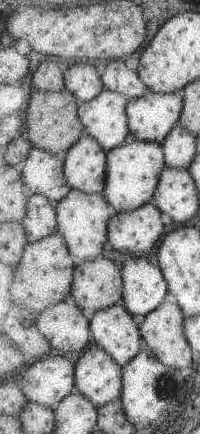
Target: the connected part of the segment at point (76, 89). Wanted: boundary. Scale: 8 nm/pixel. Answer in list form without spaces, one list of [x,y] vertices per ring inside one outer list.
[[[88,62],[73,63],[64,70],[65,87],[81,102],[87,102],[105,90],[96,67]]]

